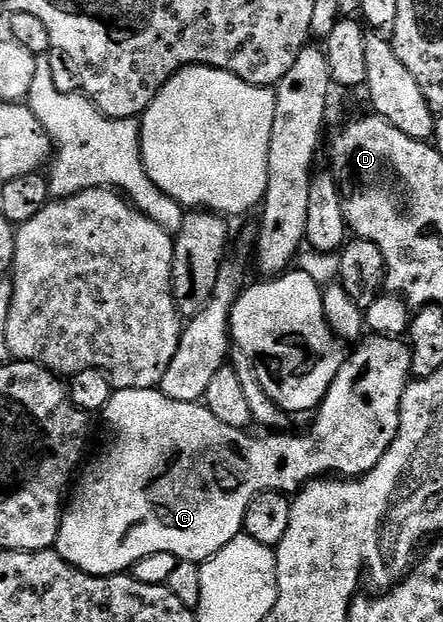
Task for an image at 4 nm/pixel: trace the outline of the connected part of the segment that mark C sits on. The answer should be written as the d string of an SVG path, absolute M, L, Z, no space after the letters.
M377 334L371 335L369 338L363 339L355 347L359 348L351 356L343 359L341 370L336 374L328 394L316 409L316 415L313 417L313 419L315 418L314 432L306 432L303 436L293 436L293 431L290 430L283 431L281 434L258 434L262 436L253 436L253 431L244 428L233 428L224 422L220 422L220 418L216 418L216 414L212 414L206 408L205 403L176 402L164 395L158 388L117 389L113 398L108 402L108 406L103 408L100 413L101 419L106 419L106 445L103 446L98 460L92 461L91 464L89 461L85 465L84 471L81 473L81 476L83 475L82 481L80 481L80 476L68 503L65 505L62 524L58 527L57 552L69 564L93 576L116 576L129 573L134 564L140 562L140 558L148 558L148 554L160 554L161 552L174 554L178 556L179 561L205 562L211 560L220 549L228 546L228 542L232 542L232 538L236 538L243 531L242 523L244 522L244 514L248 510L248 502L252 502L252 498L257 492L294 494L303 486L309 484L310 481L326 478L331 474L338 478L357 478L371 472L380 462L380 458L384 458L384 454L392 446L392 442L396 438L398 423L400 422L402 396L406 392L407 384L411 383L412 373L410 371L410 350L401 339Z

